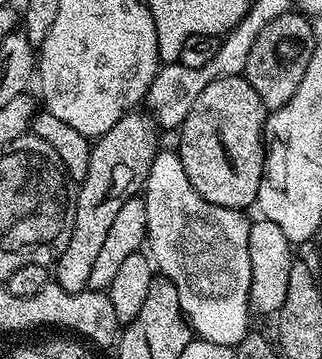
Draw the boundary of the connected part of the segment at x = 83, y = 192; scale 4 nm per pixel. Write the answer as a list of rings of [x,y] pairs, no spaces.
[[[140,110],[127,112],[121,120],[114,122],[114,126],[110,126],[110,130],[106,130],[104,136],[92,144],[90,170],[76,188],[74,230],[70,234],[70,242],[66,242],[66,250],[62,250],[54,265],[54,282],[62,286],[62,290],[82,292],[88,288],[94,262],[98,258],[98,253],[102,251],[106,234],[114,223],[118,210],[122,210],[122,206],[126,206],[130,198],[143,193],[144,184],[150,174],[150,166],[158,151],[156,145],[158,125],[151,115],[141,112]]]

